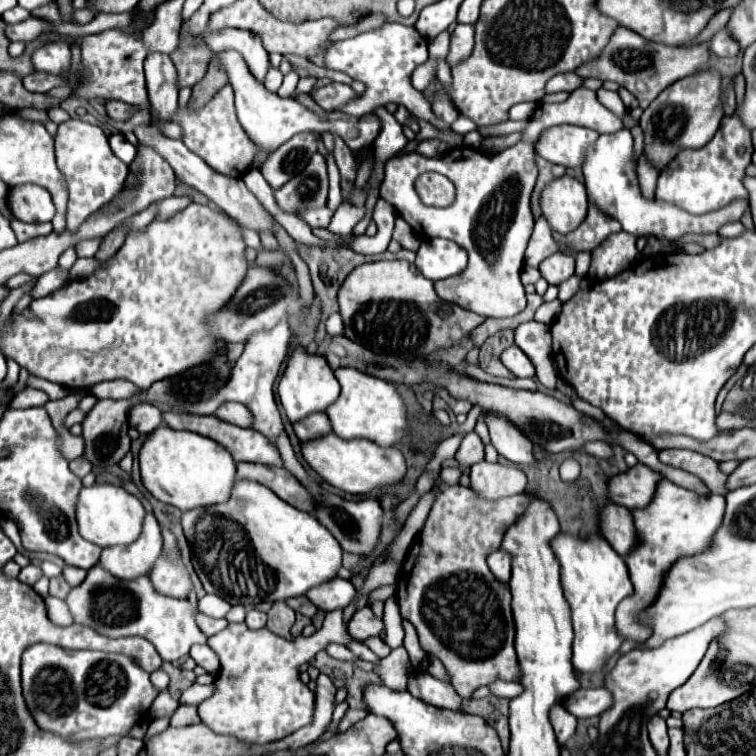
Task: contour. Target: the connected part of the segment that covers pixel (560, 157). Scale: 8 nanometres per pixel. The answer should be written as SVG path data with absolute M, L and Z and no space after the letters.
M555 126L545 130L541 142L537 142L537 154L551 164L561 164L565 168L581 168L589 146L599 138L597 130L585 126Z

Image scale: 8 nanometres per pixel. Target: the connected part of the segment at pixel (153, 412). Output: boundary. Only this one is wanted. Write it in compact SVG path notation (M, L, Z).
M147 402L137 404L129 412L129 424L137 428L141 434L151 434L151 430L163 424L163 412L157 406Z

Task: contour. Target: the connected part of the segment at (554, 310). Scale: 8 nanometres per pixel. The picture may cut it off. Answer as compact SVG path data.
M561 300L545 302L545 304L541 304L541 308L535 312L535 320L549 326L549 324L553 324L553 322L557 320L557 316L561 314L561 308L563 308L563 302L561 302Z

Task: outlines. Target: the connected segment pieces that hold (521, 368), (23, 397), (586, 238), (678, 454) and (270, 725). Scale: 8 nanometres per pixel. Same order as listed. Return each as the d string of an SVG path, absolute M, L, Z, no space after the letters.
M517 346L507 348L501 354L501 362L517 376L517 378L535 378L535 366L533 362L529 362L529 356L523 354L523 350L519 350Z
M25 388L21 392L15 394L15 398L11 400L9 408L29 408L29 406L43 406L49 400L49 396L43 390L35 390L35 388Z
M591 206L585 222L571 234L567 236L559 236L553 234L553 238L557 242L565 242L567 246L575 248L575 250L595 250L603 240L607 240L607 236L615 234L621 230L621 224L605 214L601 214L595 206Z
M661 450L659 460L673 468L681 468L681 470L687 470L687 472L699 476L707 484L707 488L715 494L729 492L727 474L723 474L719 464L709 456L703 456L703 454L691 452L691 450Z
M333 610L327 614L323 628L317 630L313 636L297 636L293 642L273 634L267 628L259 630L249 630L245 624L229 624L225 630L219 634L211 636L207 640L207 646L219 656L221 670L217 674L217 692L215 696L207 698L205 702L199 704L199 718L205 722L213 732L217 734L233 734L239 740L245 742L255 742L255 744L267 744L279 738L285 738L299 730L301 726L307 726L313 720L313 710L315 710L315 694L299 680L299 666L309 662L319 650L323 650L329 642L337 644L347 644L349 636L345 634L343 620L341 620L341 610Z

